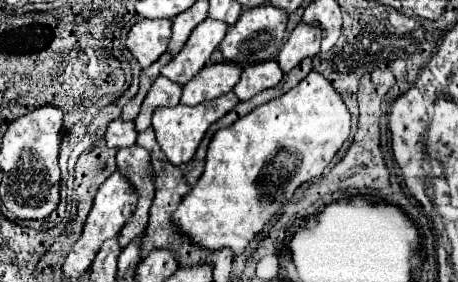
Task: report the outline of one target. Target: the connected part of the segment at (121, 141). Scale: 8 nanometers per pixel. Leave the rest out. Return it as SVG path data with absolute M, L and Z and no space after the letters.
M121 118L109 122L107 132L105 132L105 140L109 148L125 148L125 146L133 146L137 138L135 126L133 122L125 122Z

